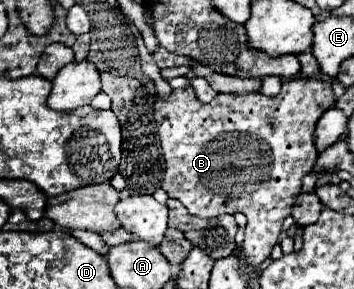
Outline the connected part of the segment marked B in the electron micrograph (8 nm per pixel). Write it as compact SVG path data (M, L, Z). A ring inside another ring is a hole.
M304 76L284 80L280 94L272 98L260 92L250 92L242 96L218 94L214 102L200 104L190 86L174 90L168 100L156 100L154 104L156 132L166 160L162 188L168 192L170 198L180 200L192 216L212 218L226 212L244 212L248 218L244 254L250 268L256 268L266 256L270 256L282 232L282 222L286 216L290 216L294 198L302 190L302 178L316 164L318 150L314 148L312 132L322 112L332 104L334 98L330 82Z

